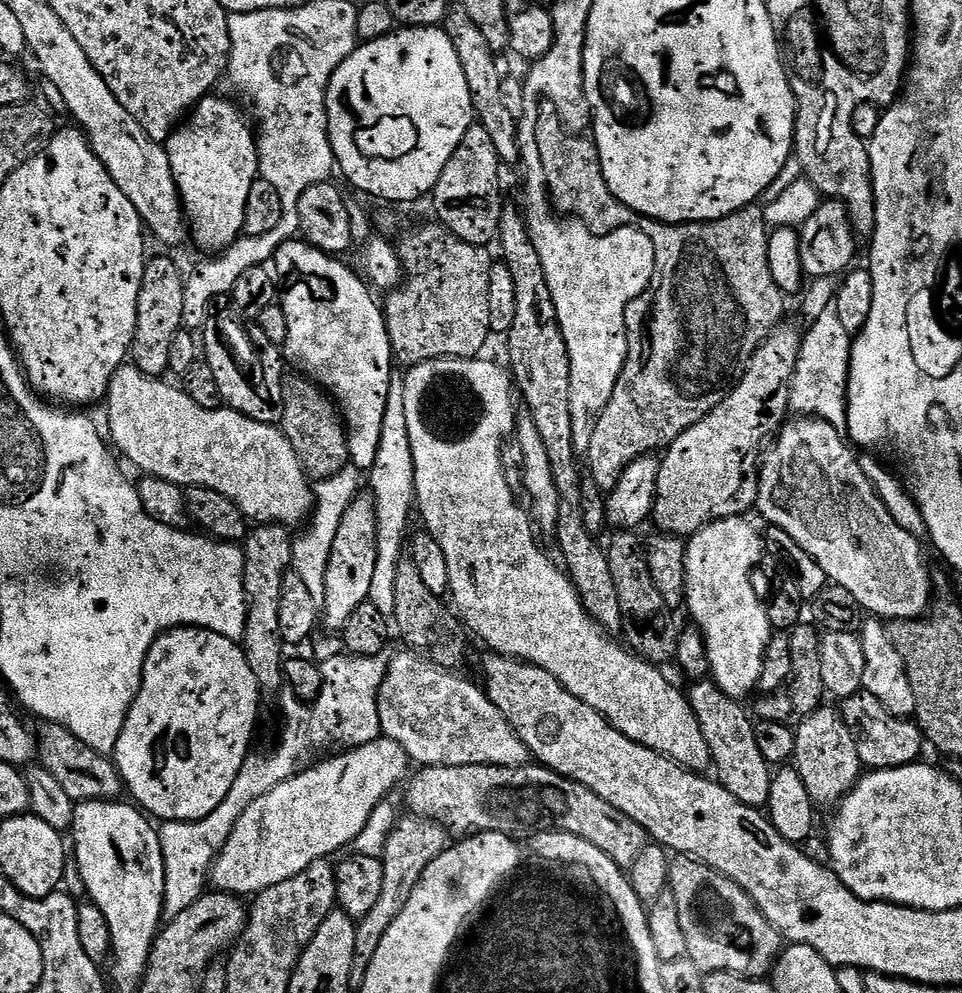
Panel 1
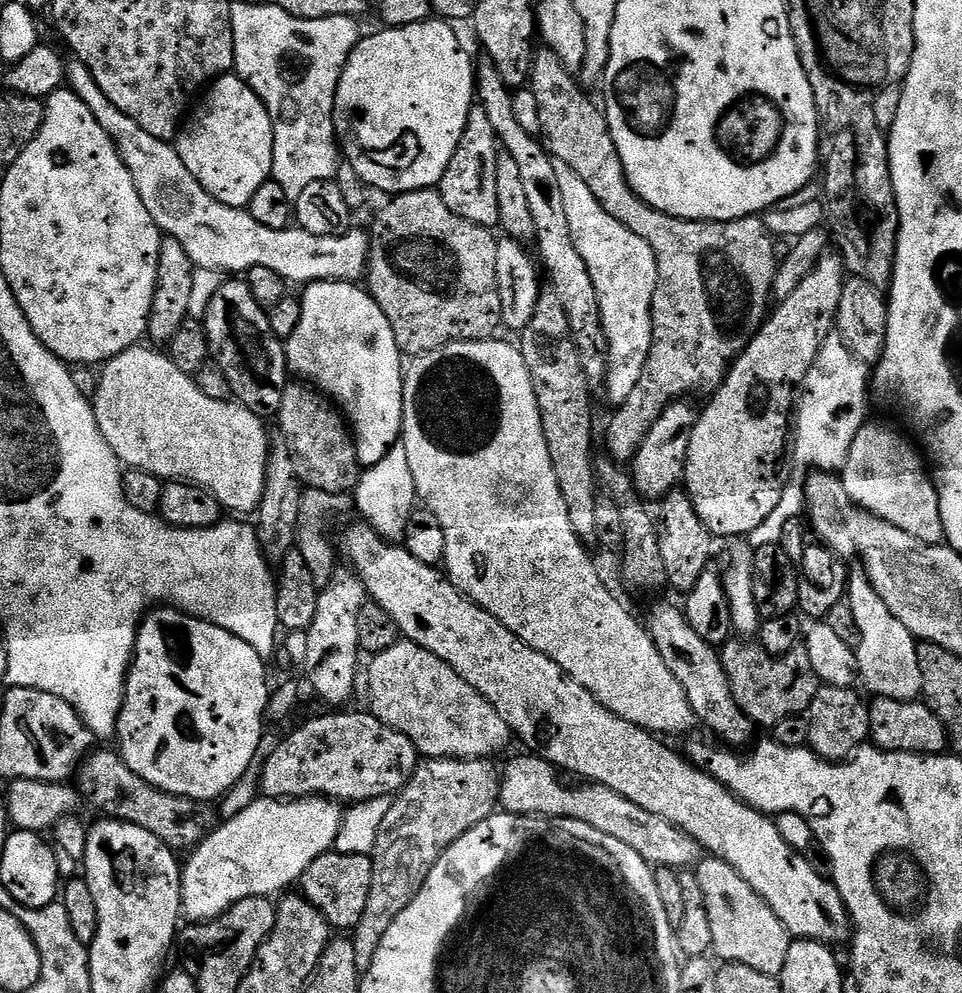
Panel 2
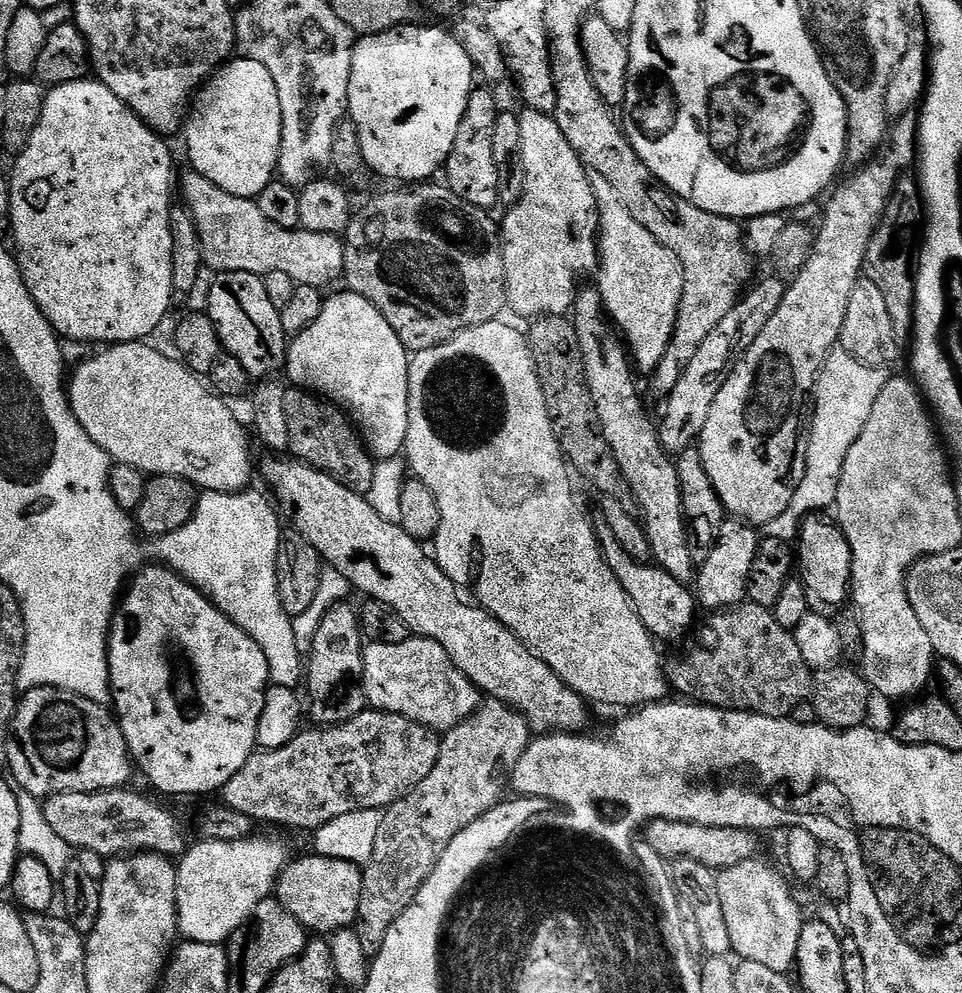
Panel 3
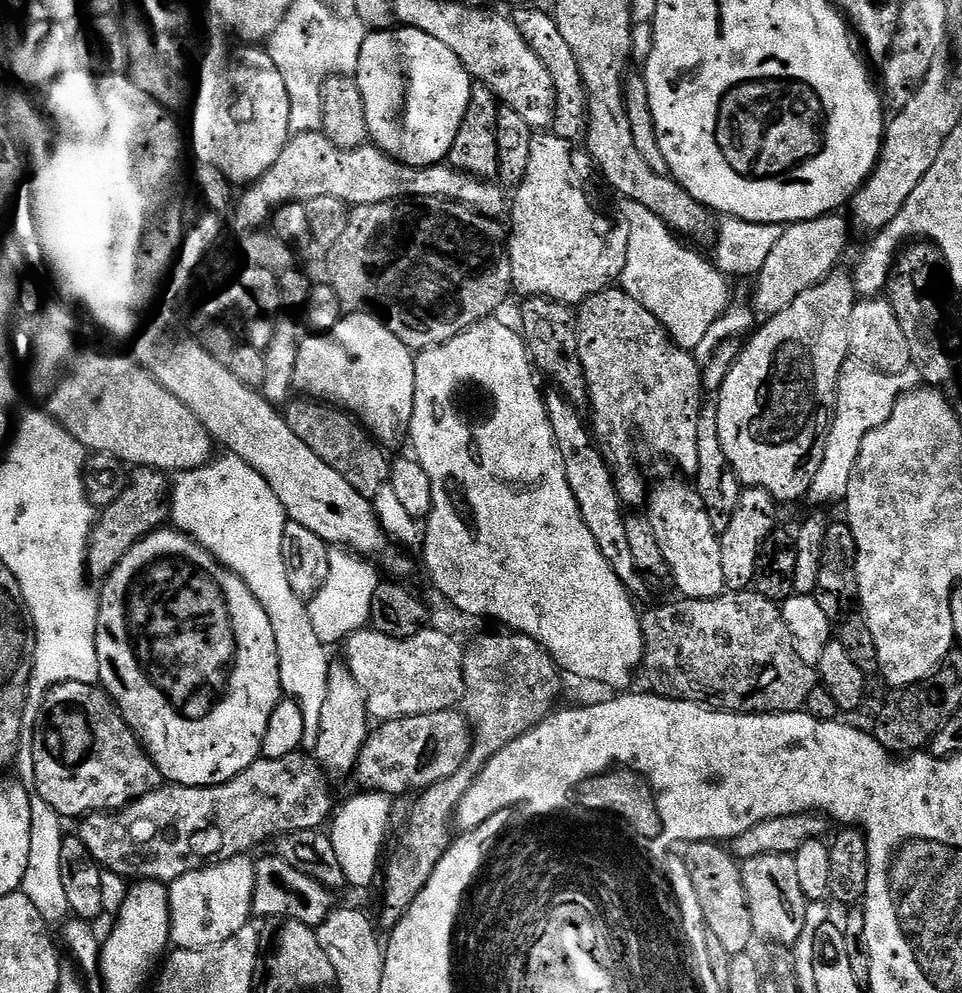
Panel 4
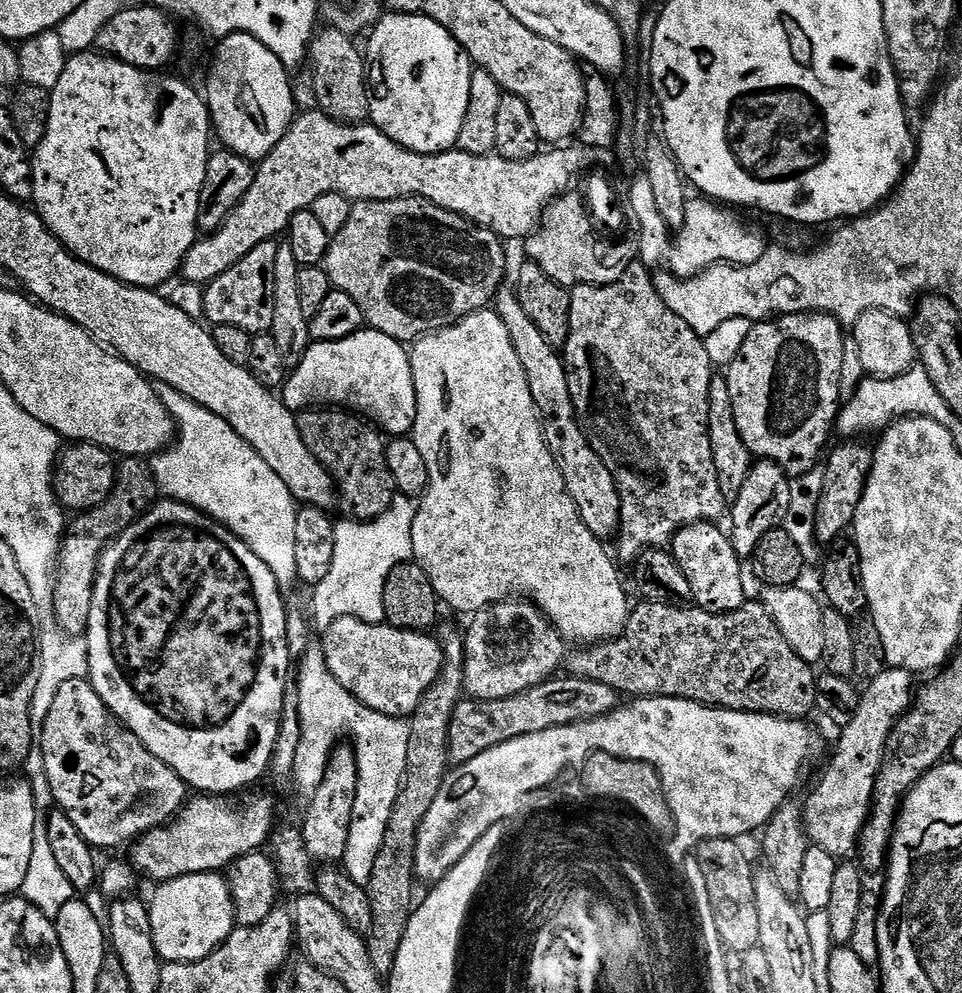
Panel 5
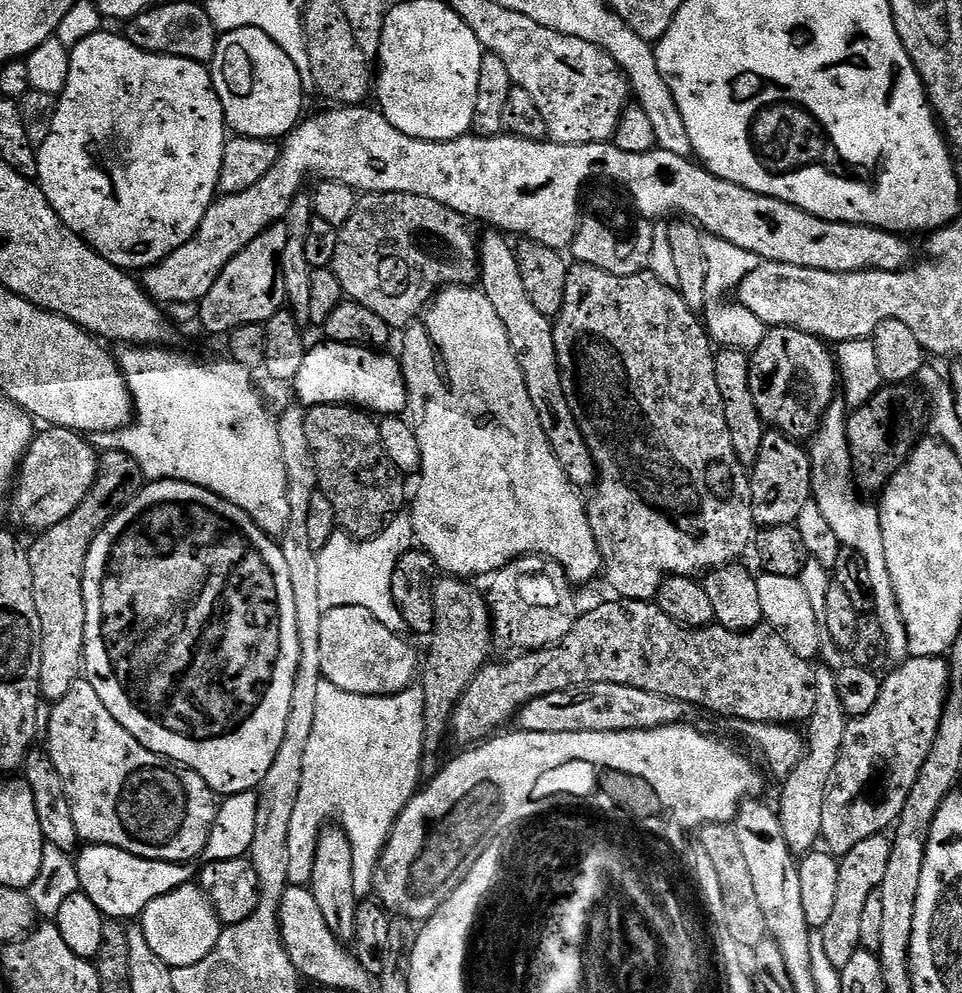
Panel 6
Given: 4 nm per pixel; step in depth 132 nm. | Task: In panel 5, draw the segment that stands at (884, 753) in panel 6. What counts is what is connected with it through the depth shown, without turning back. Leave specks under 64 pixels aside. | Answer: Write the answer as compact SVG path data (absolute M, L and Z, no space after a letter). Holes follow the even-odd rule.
M887 667L882 674L878 674L878 678L867 681L866 686L868 686L868 689L866 687L863 689L862 695L860 697L860 705L858 706L858 714L854 714L854 719L852 719L851 722L844 728L839 729L838 735L840 735L840 741L838 741L836 744L836 753L833 754L832 761L829 762L828 769L826 769L824 772L824 777L817 782L816 789L814 789L813 792L805 798L805 800L802 800L802 807L804 810L804 833L808 835L809 841L811 841L815 847L826 850L826 854L830 854L831 856L837 858L848 858L857 851L860 832L863 830L866 818L872 809L872 795L874 794L876 779L880 774L880 767L884 761L884 751L888 749L888 739L890 738L896 724L899 723L900 719L907 714L909 708L912 706L914 699L914 687L912 688L912 680L914 680L913 673L902 670L901 668Z

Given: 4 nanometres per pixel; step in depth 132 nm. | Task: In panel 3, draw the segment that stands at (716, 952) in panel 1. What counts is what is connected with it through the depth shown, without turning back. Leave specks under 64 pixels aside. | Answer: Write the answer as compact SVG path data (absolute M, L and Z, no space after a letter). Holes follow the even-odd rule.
M757 858L723 869L716 878L718 898L722 898L722 914L726 914L732 952L740 960L759 962L770 970L788 974L796 963L798 938L806 920L800 917L800 908L788 889L785 873L775 872L762 861Z

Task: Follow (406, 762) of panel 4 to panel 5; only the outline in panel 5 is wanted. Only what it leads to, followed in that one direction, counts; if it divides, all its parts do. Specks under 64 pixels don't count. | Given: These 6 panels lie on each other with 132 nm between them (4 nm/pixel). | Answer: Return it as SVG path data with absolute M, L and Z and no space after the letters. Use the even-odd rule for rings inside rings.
M571 674L547 680L510 698L461 699L450 718L449 761L453 765L465 764L470 762L470 758L478 758L478 754L486 754L486 750L494 750L494 746L502 746L502 742L510 742L514 738L526 738L526 734L539 734L542 730L554 730L558 726L570 726L583 720L605 716L617 708L621 700L621 693L606 686L606 682L594 682Z

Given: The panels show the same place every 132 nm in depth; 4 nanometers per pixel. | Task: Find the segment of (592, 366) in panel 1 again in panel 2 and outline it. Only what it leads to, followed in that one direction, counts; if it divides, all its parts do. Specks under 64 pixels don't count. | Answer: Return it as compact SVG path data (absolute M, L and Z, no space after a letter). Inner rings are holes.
M560 164L554 170L554 175L558 177L558 190L562 190L562 206L566 206L566 222L570 222L572 241L586 262L586 270L598 294L604 339L608 348L608 377L604 380L604 392L613 406L619 406L626 402L626 398L630 398L630 394L634 394L634 386L638 386L638 378L642 378L646 358L652 349L652 299L656 293L656 283L660 280L656 255L645 240L634 234L634 230L626 230L618 218L610 218L610 214L602 210L598 198L590 194L590 186L586 186L586 182L582 182L582 178L578 178L570 166Z

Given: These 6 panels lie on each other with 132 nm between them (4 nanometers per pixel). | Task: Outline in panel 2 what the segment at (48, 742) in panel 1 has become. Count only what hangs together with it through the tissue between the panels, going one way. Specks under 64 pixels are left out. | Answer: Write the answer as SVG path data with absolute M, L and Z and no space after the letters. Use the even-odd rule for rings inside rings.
M115 751L89 752L76 770L74 787L85 805L93 804L105 817L125 820L127 824L150 830L154 838L180 854L195 849L218 827L218 812L211 803L175 796L158 790L158 786L150 786L150 782L146 782L146 778L138 778L138 774L134 774L134 770L130 770Z

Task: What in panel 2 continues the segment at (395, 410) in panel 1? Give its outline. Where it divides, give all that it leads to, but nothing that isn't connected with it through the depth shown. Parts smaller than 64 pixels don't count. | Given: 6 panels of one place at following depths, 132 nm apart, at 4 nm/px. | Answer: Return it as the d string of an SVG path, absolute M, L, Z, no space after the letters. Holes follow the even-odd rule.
M403 443L395 444L374 466L363 469L354 489L354 508L361 512L363 523L389 541L396 542L408 530L408 519L417 507L418 497L414 486L414 474L410 474L410 462L406 458Z

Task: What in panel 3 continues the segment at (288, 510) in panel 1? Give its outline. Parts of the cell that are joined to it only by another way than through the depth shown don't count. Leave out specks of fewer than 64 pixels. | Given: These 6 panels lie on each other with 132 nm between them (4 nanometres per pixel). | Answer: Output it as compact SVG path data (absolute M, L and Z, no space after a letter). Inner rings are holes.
M137 342L134 344L114 344L105 347L103 350L97 351L100 353L93 360L86 361L73 376L71 373L70 383L66 388L68 404L72 408L72 413L78 418L82 430L86 430L86 434L90 434L92 441L98 446L102 446L102 450L106 450L106 454L115 463L134 466L149 477L177 476L183 480L190 481L191 484L196 485L197 489L204 492L245 491L251 485L248 483L252 480L252 472L254 476L254 460L252 464L252 456L248 453L248 436L244 433L243 426L236 421L235 414L227 408L229 405L215 391L209 390L201 377L195 376L193 372L188 371L179 359L173 358L171 355L169 355L170 357L163 356L158 349L151 348L150 345L151 343L148 342Z

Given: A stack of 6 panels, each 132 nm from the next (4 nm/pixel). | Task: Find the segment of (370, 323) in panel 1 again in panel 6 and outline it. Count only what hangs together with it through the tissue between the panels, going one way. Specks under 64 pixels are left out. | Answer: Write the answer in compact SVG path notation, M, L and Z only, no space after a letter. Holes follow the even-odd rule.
M323 342L317 348L309 347L305 351L304 357L302 358L302 367L299 368L298 374L296 375L294 381L294 389L296 388L296 396L301 405L307 406L308 408L313 408L319 404L346 404L349 406L355 406L369 414L375 414L377 417L383 418L385 416L399 416L401 413L407 409L408 406L408 387L404 385L404 369L400 367L400 361L394 355L384 356L388 354L381 354L379 351L370 348L358 348L354 347L352 344L334 344L331 342Z

